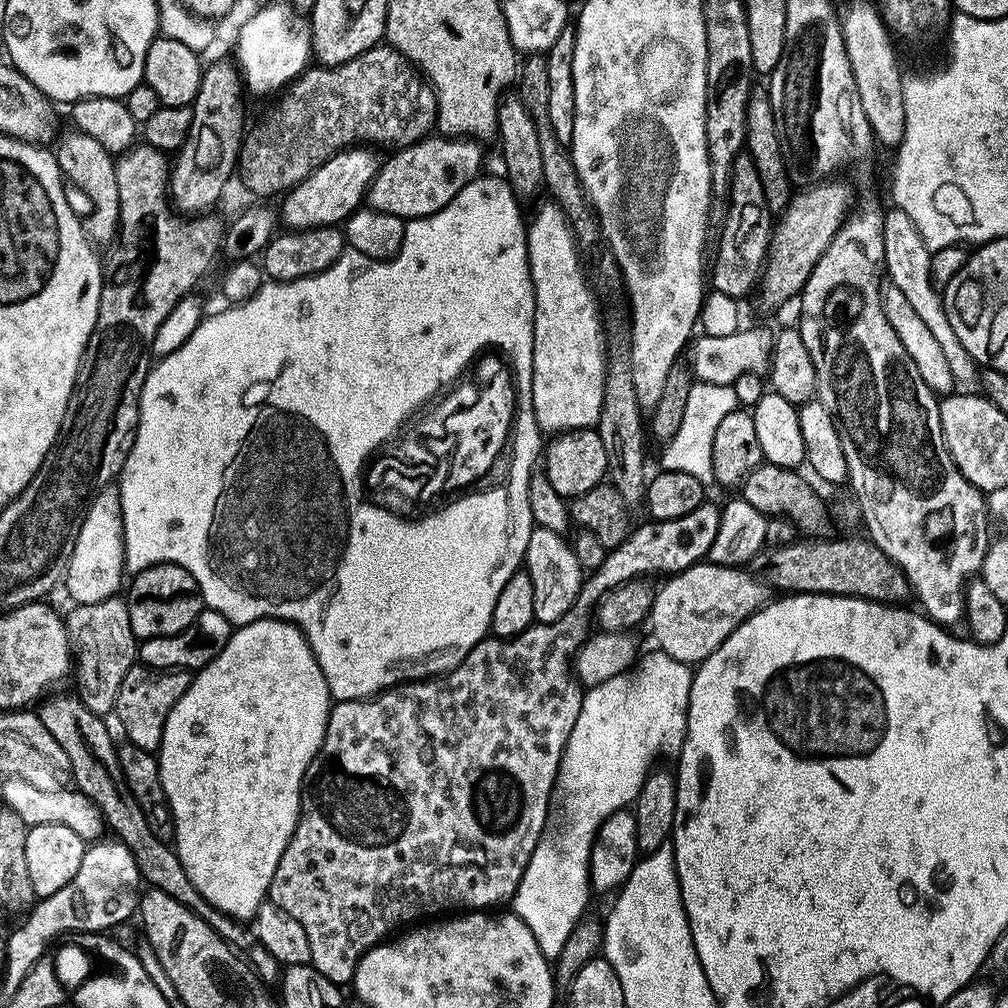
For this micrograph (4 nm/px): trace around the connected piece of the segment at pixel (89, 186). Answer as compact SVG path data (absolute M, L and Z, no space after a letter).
M71 131L59 137L54 148L54 155L60 164L60 171L71 183L73 180L88 195L88 200L92 203L92 213L86 216L86 231L91 243L93 245L108 244L111 240L115 241L121 233L120 191L116 177L116 160L112 153L105 150L102 142L94 142L94 138L90 138L85 132Z

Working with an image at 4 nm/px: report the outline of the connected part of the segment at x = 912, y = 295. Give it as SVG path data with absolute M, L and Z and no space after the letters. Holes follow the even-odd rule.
M899 210L887 213L884 220L884 238L886 245L885 269L893 287L906 295L906 300L913 307L918 318L922 319L934 335L935 341L942 348L947 365L957 385L964 390L975 389L979 385L979 369L971 354L962 346L960 339L950 325L948 312L945 310L943 297L932 282L933 253L925 244L925 239L919 234L914 222L909 216ZM973 387L973 388L972 388Z

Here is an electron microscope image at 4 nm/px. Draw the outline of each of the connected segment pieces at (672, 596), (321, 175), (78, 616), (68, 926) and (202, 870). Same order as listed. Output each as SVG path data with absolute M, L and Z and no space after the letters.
M701 562L673 575L653 599L650 625L657 647L689 666L698 666L712 657L767 601L767 587L746 572L742 568Z
M357 146L347 152L340 152L333 160L326 162L326 166L303 180L297 188L291 189L282 200L283 227L285 224L285 229L308 232L312 228L340 226L360 211L382 167L382 160L366 149L367 147Z
M113 598L98 605L76 606L72 610L68 616L68 636L76 651L74 664L78 674L80 670L78 695L95 716L111 717L126 674L138 664L138 641L130 626L128 605L123 599Z
M96 842L85 851L82 858L82 866L78 866L78 874L74 874L74 878L66 886L62 886L62 890L58 890L58 894L43 897L32 909L28 920L16 933L7 937L7 976L9 989L15 990L26 978L27 974L35 966L40 959L46 956L48 952L48 943L62 935L63 932L102 932L98 934L108 934L111 928L116 928L119 924L127 922L131 916L135 917L140 910L140 902L142 899L142 891L140 892L140 884L142 885L142 877L140 867L134 858L134 854L126 847L125 844L119 842Z
M259 620L253 624L237 627L232 637L228 639L227 646L217 654L211 664L199 669L197 676L200 677L189 683L184 697L174 706L174 710L170 710L170 718L164 727L164 737L158 753L159 787L168 798L168 804L172 807L172 820L176 823L174 851L188 872L192 885L204 895L209 904L214 904L225 916L241 922L247 920L252 922L265 907L264 899L266 901L269 899L272 883L278 874L278 866L296 833L308 767L312 765L313 758L320 753L320 747L324 744L328 720L332 717L334 697L320 663L308 645L307 636L295 624L290 624L286 620Z

